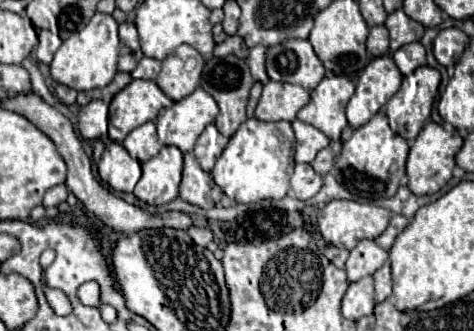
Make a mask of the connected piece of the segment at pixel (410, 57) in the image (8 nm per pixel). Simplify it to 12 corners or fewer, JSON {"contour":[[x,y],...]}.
{"contour":[[420,42],[394,52],[398,70],[408,76],[426,66],[426,52]]}

